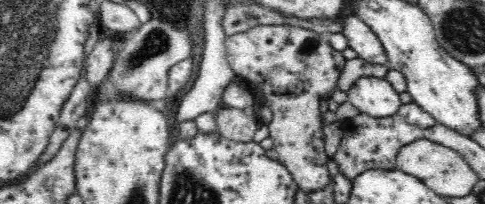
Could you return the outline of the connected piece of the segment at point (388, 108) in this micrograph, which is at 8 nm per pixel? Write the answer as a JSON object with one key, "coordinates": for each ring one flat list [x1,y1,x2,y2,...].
{"coordinates":[[358,78,348,90,347,96,347,101,360,113,374,118,392,116,402,106,398,97,400,93,385,78]]}

